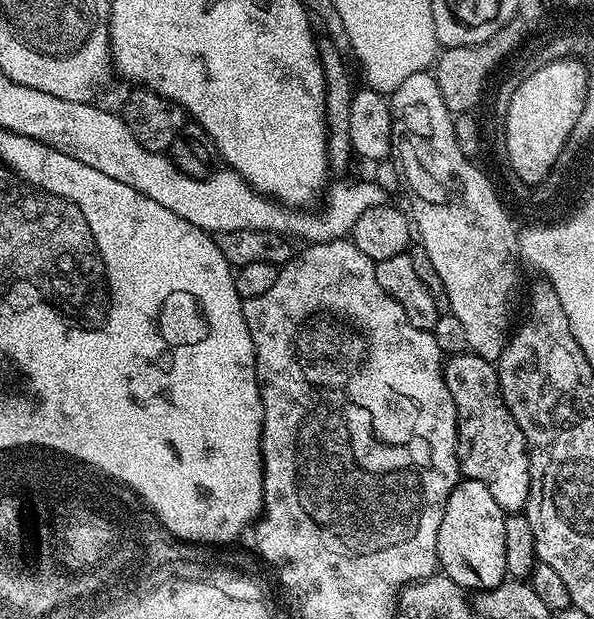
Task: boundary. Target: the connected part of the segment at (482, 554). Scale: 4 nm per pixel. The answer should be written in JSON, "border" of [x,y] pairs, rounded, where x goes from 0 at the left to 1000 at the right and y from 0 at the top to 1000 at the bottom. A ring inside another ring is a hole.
{"border":[[[774,775],[749,813],[749,832],[742,832],[742,851],[736,858],[736,903],[744,931],[761,945],[781,955],[830,952],[847,942],[855,931],[850,897],[850,845],[847,821],[830,806],[816,780]]]}

